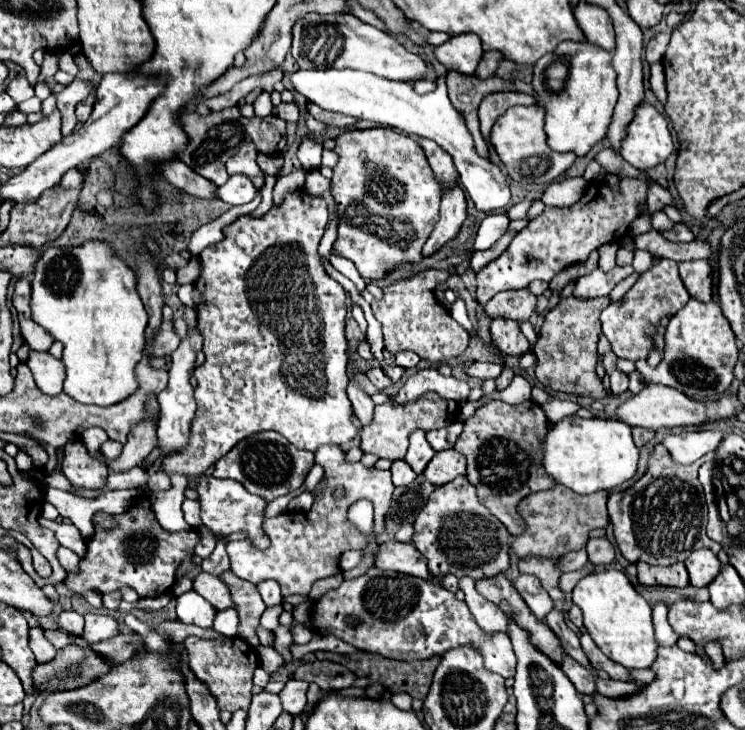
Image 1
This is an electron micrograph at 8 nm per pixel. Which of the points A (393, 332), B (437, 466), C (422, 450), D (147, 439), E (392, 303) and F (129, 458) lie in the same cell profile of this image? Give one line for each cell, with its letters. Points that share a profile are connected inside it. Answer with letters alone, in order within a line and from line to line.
A E
B
C
D F

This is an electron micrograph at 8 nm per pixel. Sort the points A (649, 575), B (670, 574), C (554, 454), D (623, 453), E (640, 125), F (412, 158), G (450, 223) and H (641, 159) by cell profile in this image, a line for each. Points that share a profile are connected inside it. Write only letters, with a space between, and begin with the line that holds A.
A B
C D
E H
F
G

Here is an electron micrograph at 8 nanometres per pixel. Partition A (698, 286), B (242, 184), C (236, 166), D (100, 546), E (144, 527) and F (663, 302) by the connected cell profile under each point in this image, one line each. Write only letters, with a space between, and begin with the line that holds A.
A
B
C
D E
F

